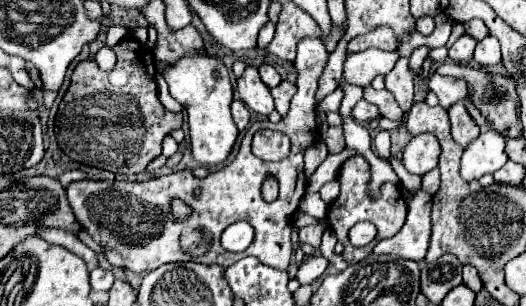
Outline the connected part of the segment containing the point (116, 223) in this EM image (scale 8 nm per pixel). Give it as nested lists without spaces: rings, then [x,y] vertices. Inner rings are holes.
[[[304,38],[298,44],[296,68],[298,68],[298,92],[290,102],[288,114],[280,120],[280,124],[272,124],[270,120],[256,120],[242,138],[242,148],[232,164],[224,166],[218,172],[198,180],[192,176],[192,170],[172,172],[168,176],[150,178],[144,182],[130,180],[80,180],[70,182],[66,188],[68,202],[80,226],[102,246],[106,246],[106,260],[112,266],[120,266],[132,272],[148,272],[166,262],[202,262],[202,264],[218,264],[232,266],[244,256],[256,256],[262,264],[286,270],[292,254],[290,230],[292,216],[298,208],[298,202],[306,190],[306,178],[302,174],[304,168],[304,150],[314,146],[318,140],[318,124],[316,124],[316,90],[318,80],[328,64],[328,52],[322,38]],[[260,128],[278,130],[292,140],[292,152],[288,158],[280,162],[266,162],[252,154],[250,144],[252,136]],[[272,174],[280,184],[280,194],[274,202],[264,202],[260,196],[262,180]],[[172,196],[182,198],[192,206],[192,216],[188,220],[174,224],[168,212],[168,200]],[[236,220],[246,220],[254,228],[254,242],[244,252],[228,252],[220,244],[220,234],[226,226]]]

